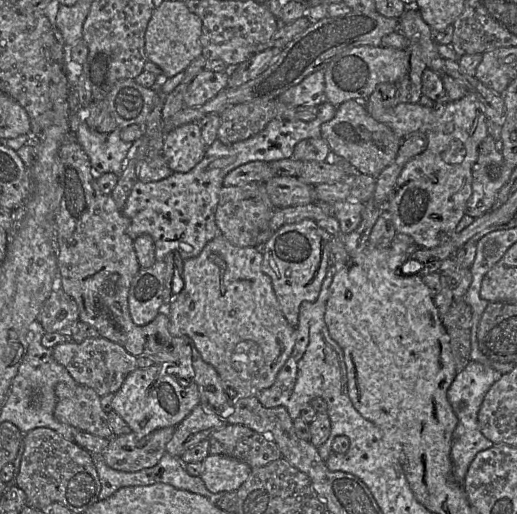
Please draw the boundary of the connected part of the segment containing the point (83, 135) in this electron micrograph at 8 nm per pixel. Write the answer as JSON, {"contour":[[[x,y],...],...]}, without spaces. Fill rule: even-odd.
{"contour":[[[82,112],[70,115],[70,130],[76,133],[77,140],[87,154],[92,169],[96,175],[115,173],[120,176],[127,165],[127,155],[135,145],[133,142],[125,142],[120,136],[121,128],[117,127],[111,133],[99,133],[88,126]]]}

